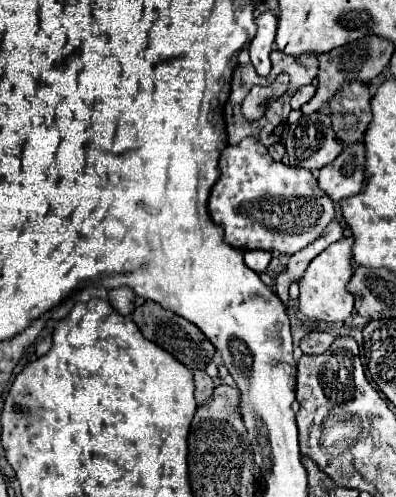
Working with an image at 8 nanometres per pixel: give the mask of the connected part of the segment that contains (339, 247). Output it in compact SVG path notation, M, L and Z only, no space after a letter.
M343 237L341 241L329 245L325 251L321 251L321 255L317 255L305 275L301 277L301 295L299 295L299 309L303 315L317 319L317 321L327 321L327 323L339 323L339 321L347 321L351 317L353 311L353 303L355 297L347 291L347 285L353 277L353 265L351 265L351 257L353 257L353 237Z

